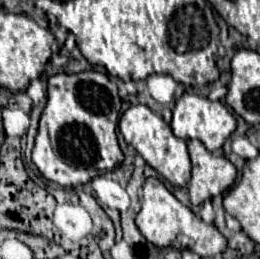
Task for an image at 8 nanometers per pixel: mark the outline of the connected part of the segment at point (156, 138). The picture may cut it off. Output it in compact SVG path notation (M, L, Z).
M134 105L130 107L122 117L120 117L120 133L126 139L128 145L132 145L142 157L144 161L156 169L164 179L168 179L176 189L186 187L186 183L190 181L190 157L188 157L188 149L186 149L186 141L178 139L170 125L156 115L154 111L150 111L146 105Z

